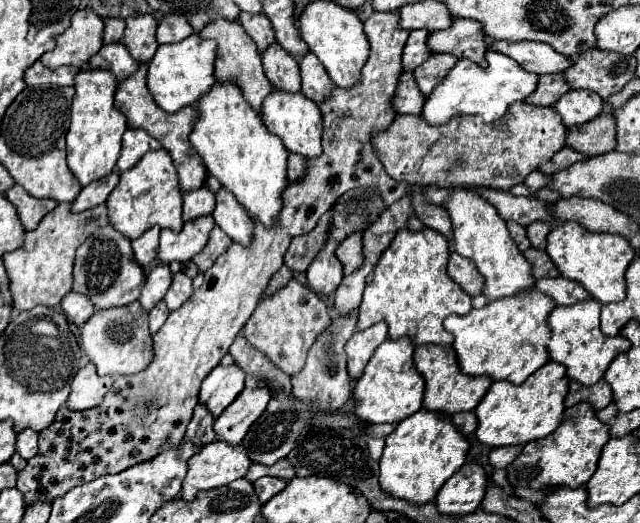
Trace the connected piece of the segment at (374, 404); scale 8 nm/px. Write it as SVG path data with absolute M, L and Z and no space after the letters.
M408 337L398 339L398 341L386 339L374 351L362 377L356 379L356 383L354 383L352 399L354 399L356 417L360 417L362 421L368 421L368 423L374 423L374 425L378 425L378 423L396 425L396 423L404 421L406 417L414 415L422 407L424 379L414 367L412 353L414 353L414 345L410 343Z

